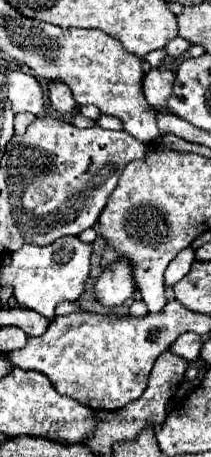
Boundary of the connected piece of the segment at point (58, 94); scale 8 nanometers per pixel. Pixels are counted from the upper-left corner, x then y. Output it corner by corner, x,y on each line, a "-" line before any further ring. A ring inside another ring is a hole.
50,83
50,103
60,115
70,115
76,107
76,101
64,83

